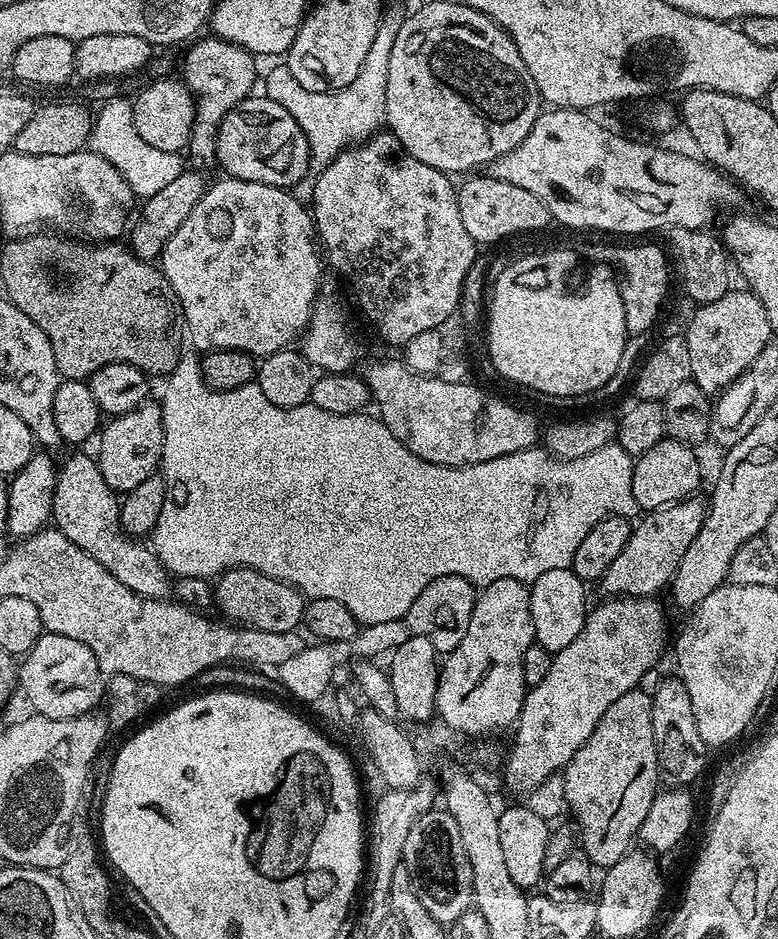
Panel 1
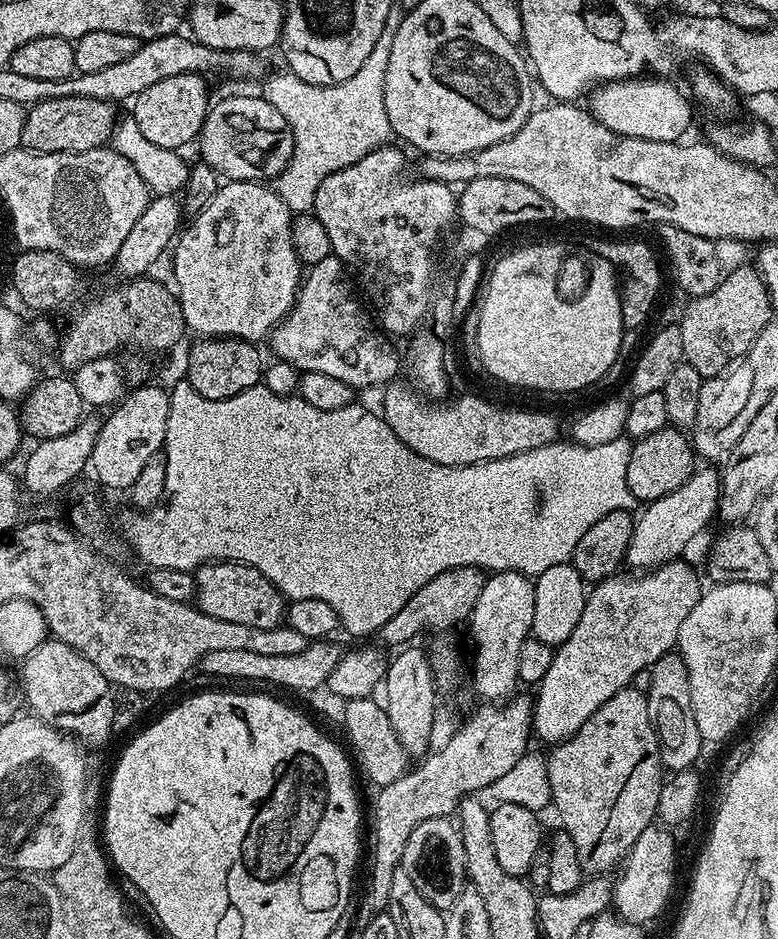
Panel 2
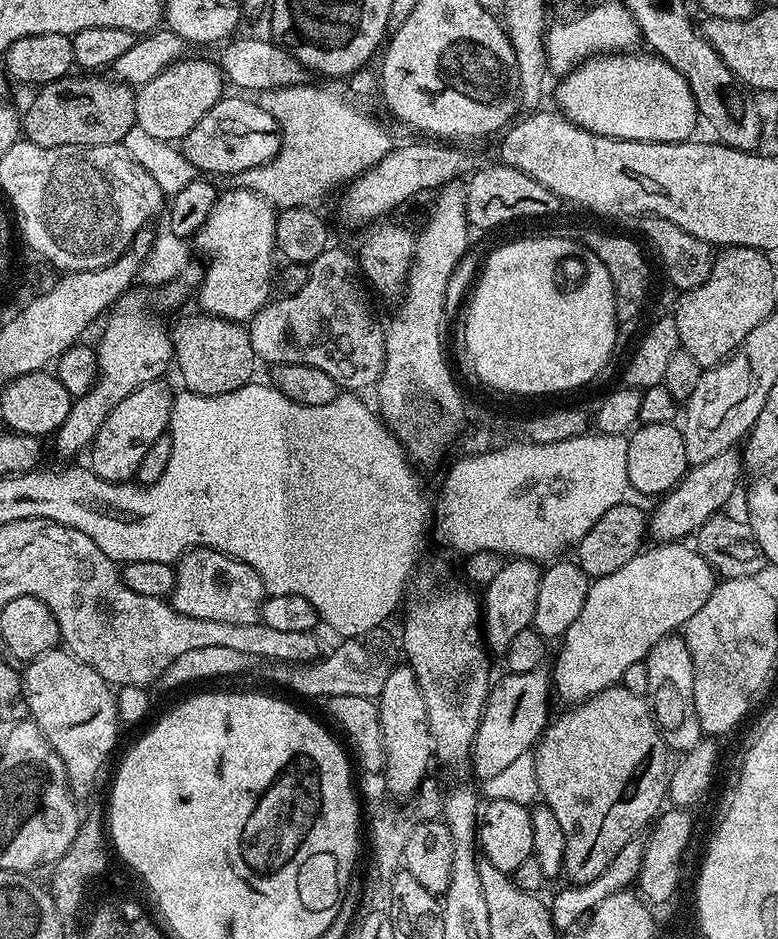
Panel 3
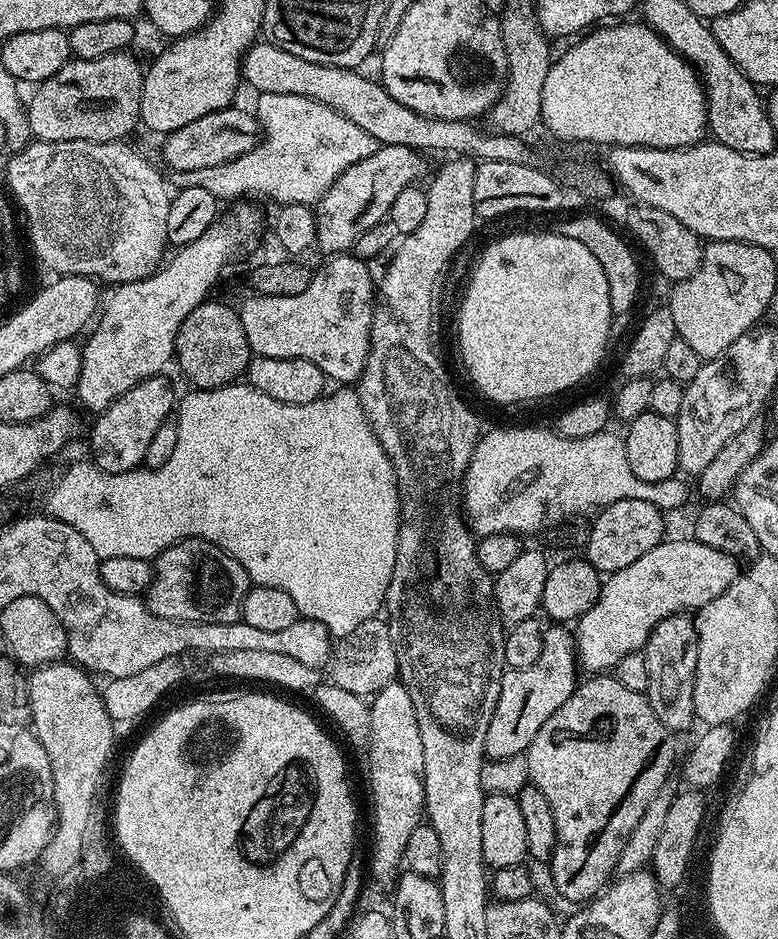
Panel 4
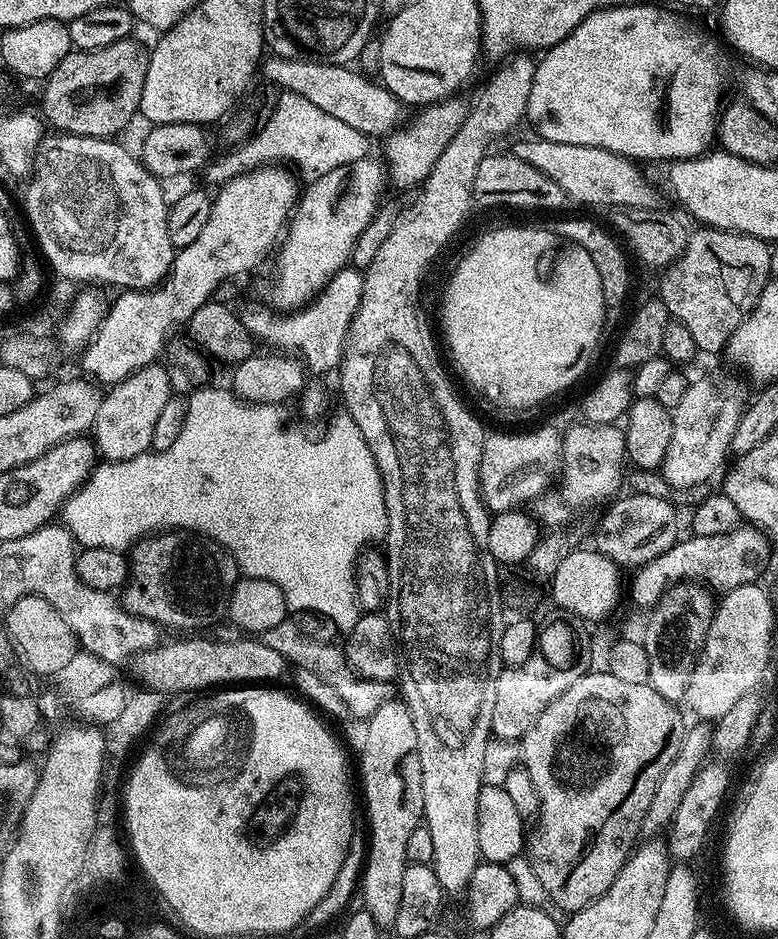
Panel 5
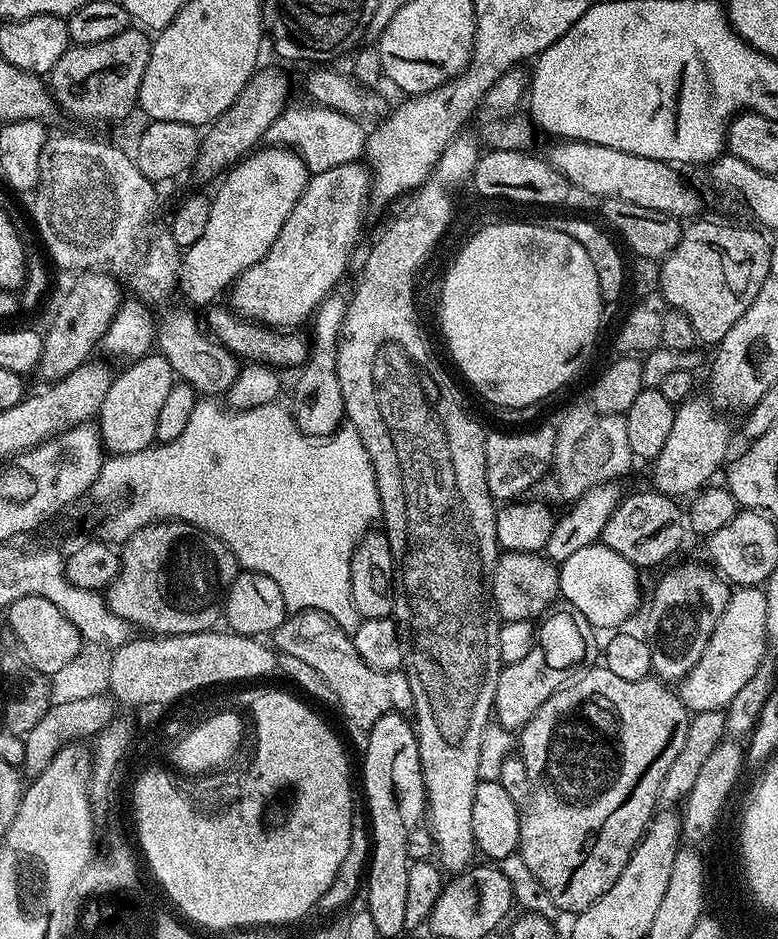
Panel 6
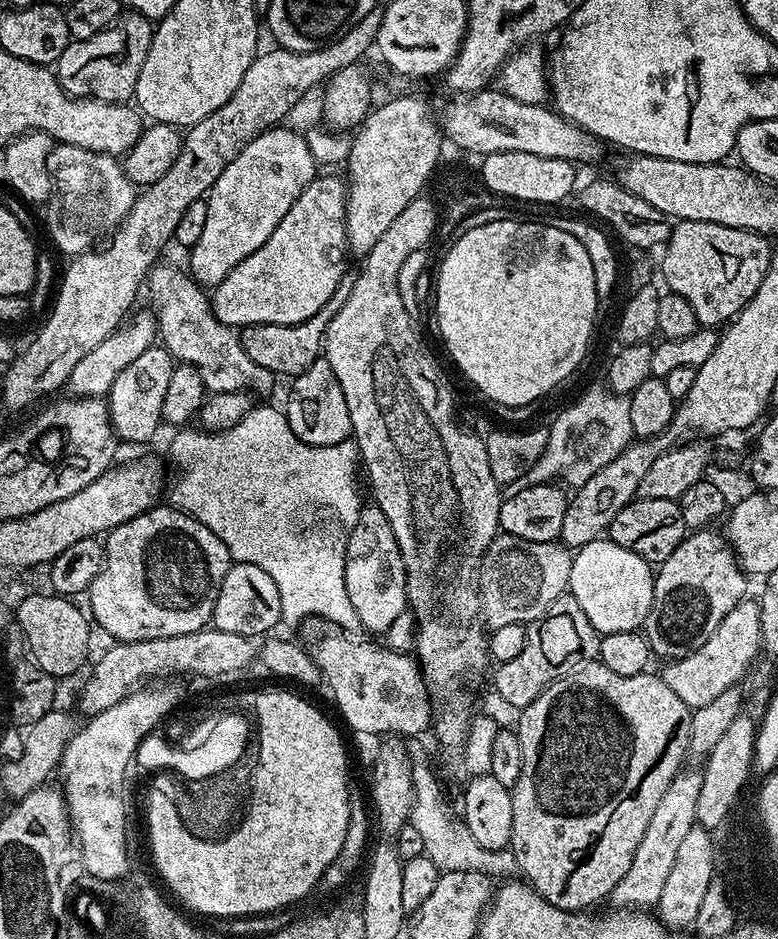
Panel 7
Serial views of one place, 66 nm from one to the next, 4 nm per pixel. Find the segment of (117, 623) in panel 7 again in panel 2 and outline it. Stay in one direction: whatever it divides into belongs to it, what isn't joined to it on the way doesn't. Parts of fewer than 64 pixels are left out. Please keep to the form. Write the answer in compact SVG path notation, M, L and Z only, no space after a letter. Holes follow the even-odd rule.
M213 562L202 564L194 572L196 592L195 607L210 614L214 618L222 618L222 622L238 622L242 626L254 626L258 630L270 630L281 627L286 620L286 598L271 584L254 566L239 562Z

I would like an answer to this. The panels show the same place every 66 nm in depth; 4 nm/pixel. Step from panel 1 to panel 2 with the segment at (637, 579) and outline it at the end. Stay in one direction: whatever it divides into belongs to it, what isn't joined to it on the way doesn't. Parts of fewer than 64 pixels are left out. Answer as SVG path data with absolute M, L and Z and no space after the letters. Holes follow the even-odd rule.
M704 466L692 473L692 477L678 490L651 501L641 516L635 517L636 525L630 534L630 546L626 557L632 570L651 570L670 560L679 560L692 544L692 539L717 515L720 506L720 472L715 467Z

